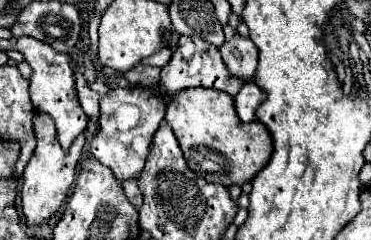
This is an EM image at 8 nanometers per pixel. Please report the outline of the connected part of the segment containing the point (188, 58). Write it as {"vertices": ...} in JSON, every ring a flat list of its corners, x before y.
{"vertices":[[181,35,173,47,173,55,171,55,169,63,165,67,161,67,161,83,159,83,161,89,169,91,169,93,177,93,187,87,207,87,209,79,213,79,213,89,225,91,231,97,235,97,239,93,239,89,243,87,243,83,237,81,237,77,233,77,229,73,229,69,225,69,225,63,221,61,219,47,203,41,201,37]]}

